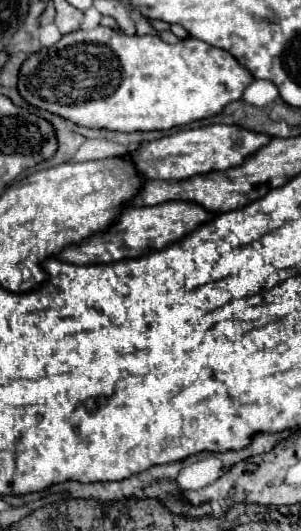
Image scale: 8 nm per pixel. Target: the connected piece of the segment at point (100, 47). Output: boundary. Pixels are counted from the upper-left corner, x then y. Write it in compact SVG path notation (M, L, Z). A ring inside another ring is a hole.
M97 25L95 29L63 35L53 47L29 55L21 63L17 91L29 105L55 113L75 125L133 133L155 129L167 131L171 127L181 127L191 121L217 115L231 101L239 101L251 81L253 75L249 75L249 71L245 71L245 67L241 67L233 55L217 47L209 47L195 37L169 45L161 37L129 37L123 31Z

